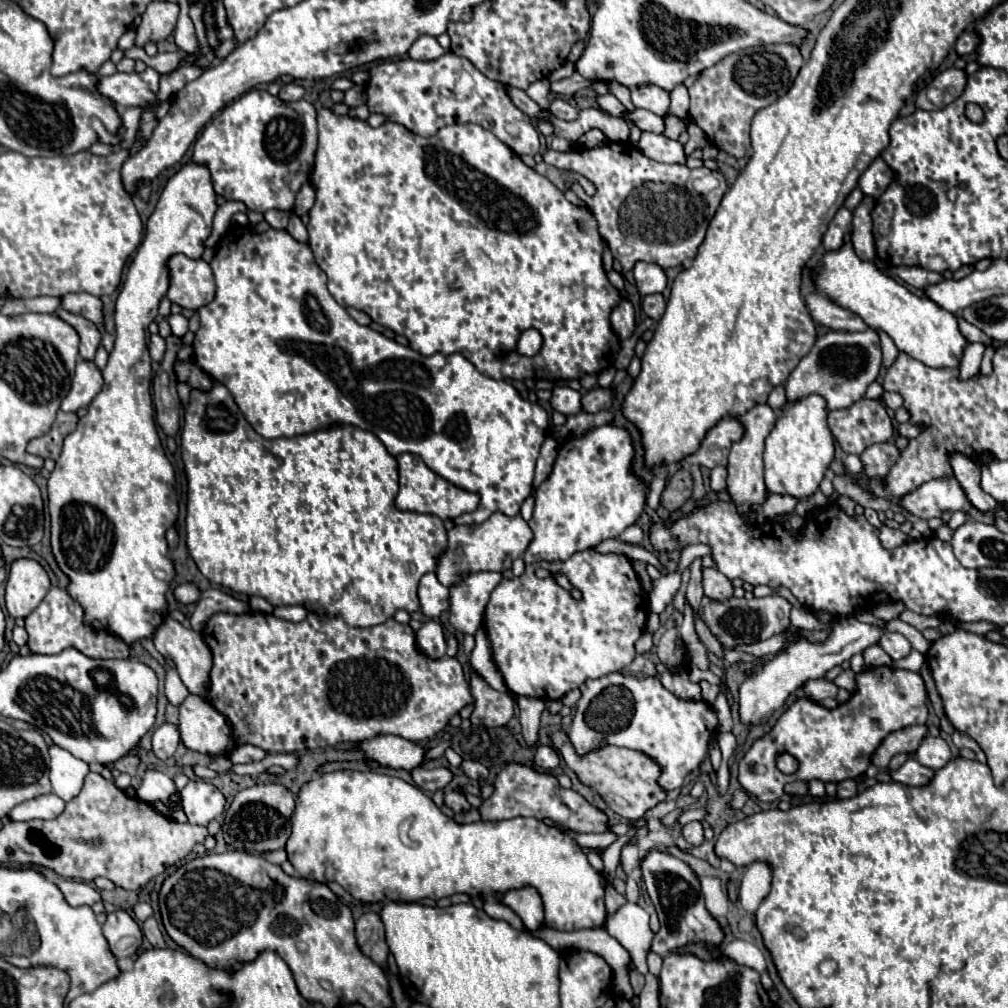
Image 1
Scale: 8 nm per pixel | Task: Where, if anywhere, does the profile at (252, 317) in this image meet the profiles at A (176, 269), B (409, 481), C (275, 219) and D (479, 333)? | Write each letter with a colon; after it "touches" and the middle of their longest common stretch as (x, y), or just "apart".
A: touches (215, 288)
B: touches (447, 480)
C: touches (277, 229)
D: touches (466, 359)

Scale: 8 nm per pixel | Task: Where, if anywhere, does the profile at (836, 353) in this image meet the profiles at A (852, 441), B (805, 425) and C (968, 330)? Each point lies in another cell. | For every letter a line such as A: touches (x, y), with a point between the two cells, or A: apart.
A: touches (848, 406)
B: touches (813, 393)
C: apart

